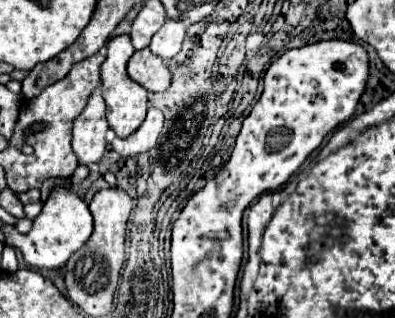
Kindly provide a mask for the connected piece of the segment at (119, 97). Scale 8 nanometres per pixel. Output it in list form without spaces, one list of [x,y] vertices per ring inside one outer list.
[[[119,35],[107,45],[107,59],[101,67],[101,89],[103,89],[103,99],[107,103],[107,121],[109,127],[115,131],[115,135],[121,139],[135,133],[147,113],[147,91],[127,75],[127,61],[131,59],[133,53],[135,49],[129,37]]]

